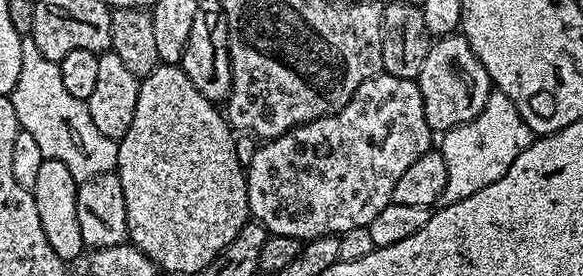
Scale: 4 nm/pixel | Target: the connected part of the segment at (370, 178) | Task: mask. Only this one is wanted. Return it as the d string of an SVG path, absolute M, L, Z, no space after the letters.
M381 72L376 77L365 79L365 83L361 83L361 87L357 87L353 99L345 107L341 107L341 111L316 121L310 121L304 125L298 125L296 129L290 129L285 135L264 140L258 146L252 161L245 167L247 175L247 207L250 216L258 221L260 225L264 225L268 234L289 235L300 239L333 237L352 231L353 228L365 228L373 219L373 215L377 215L377 211L381 211L385 206L391 204L393 187L397 187L397 179L401 179L403 172L416 159L421 159L421 155L425 155L428 149L432 148L433 141L431 141L431 137L433 138L433 130L431 130L429 123L425 119L425 103L421 99L418 80L410 77L394 77L388 73Z

